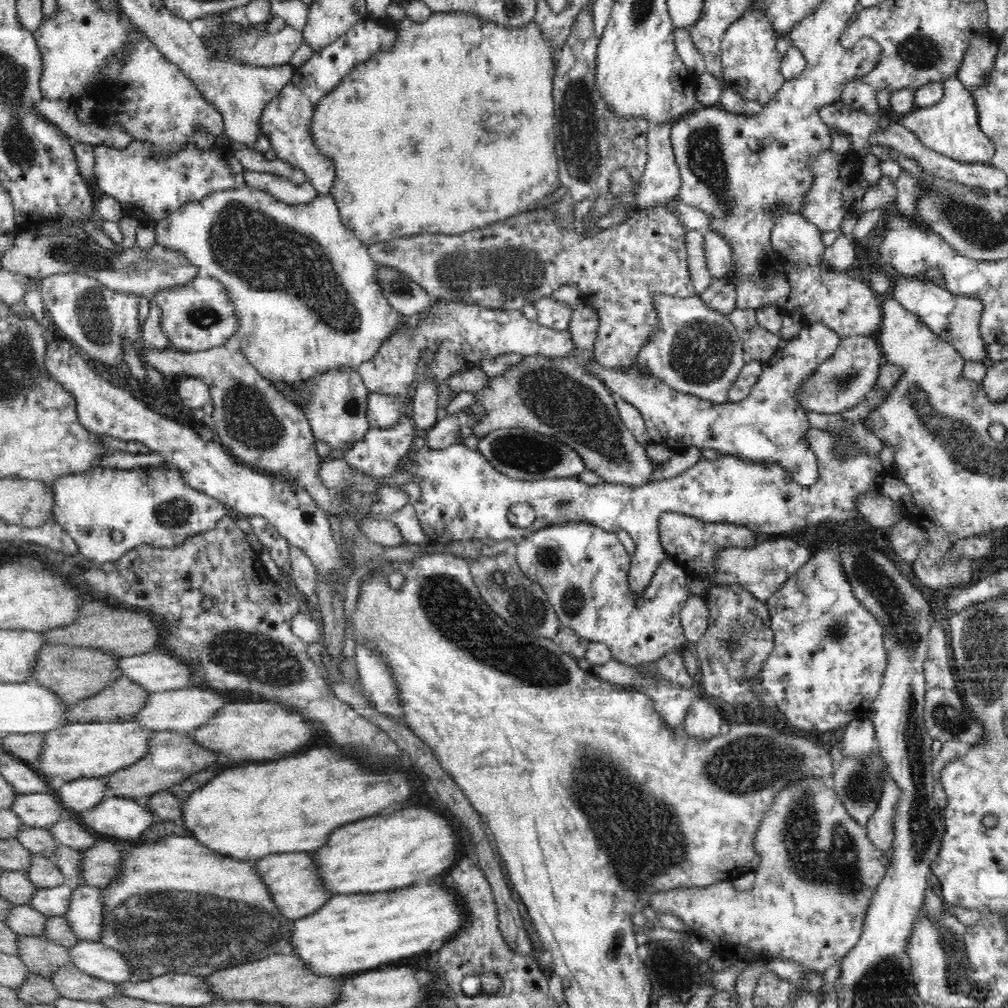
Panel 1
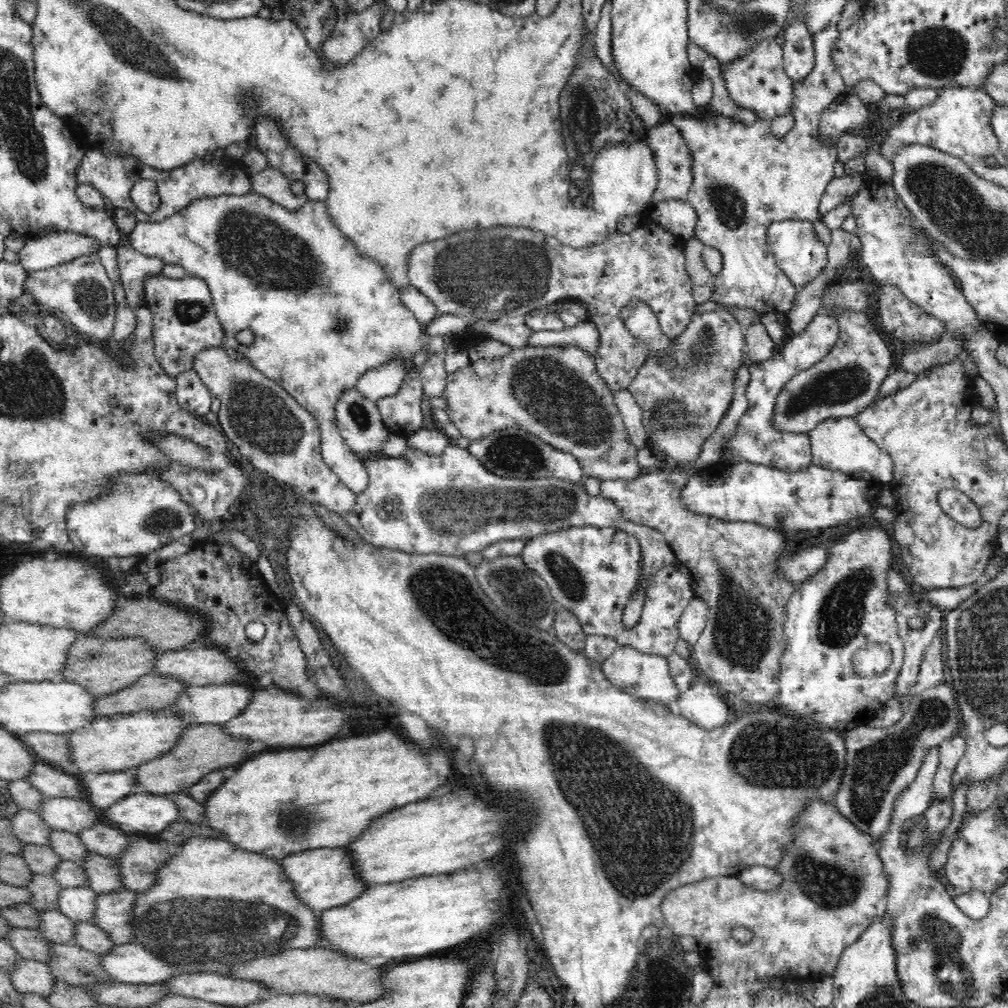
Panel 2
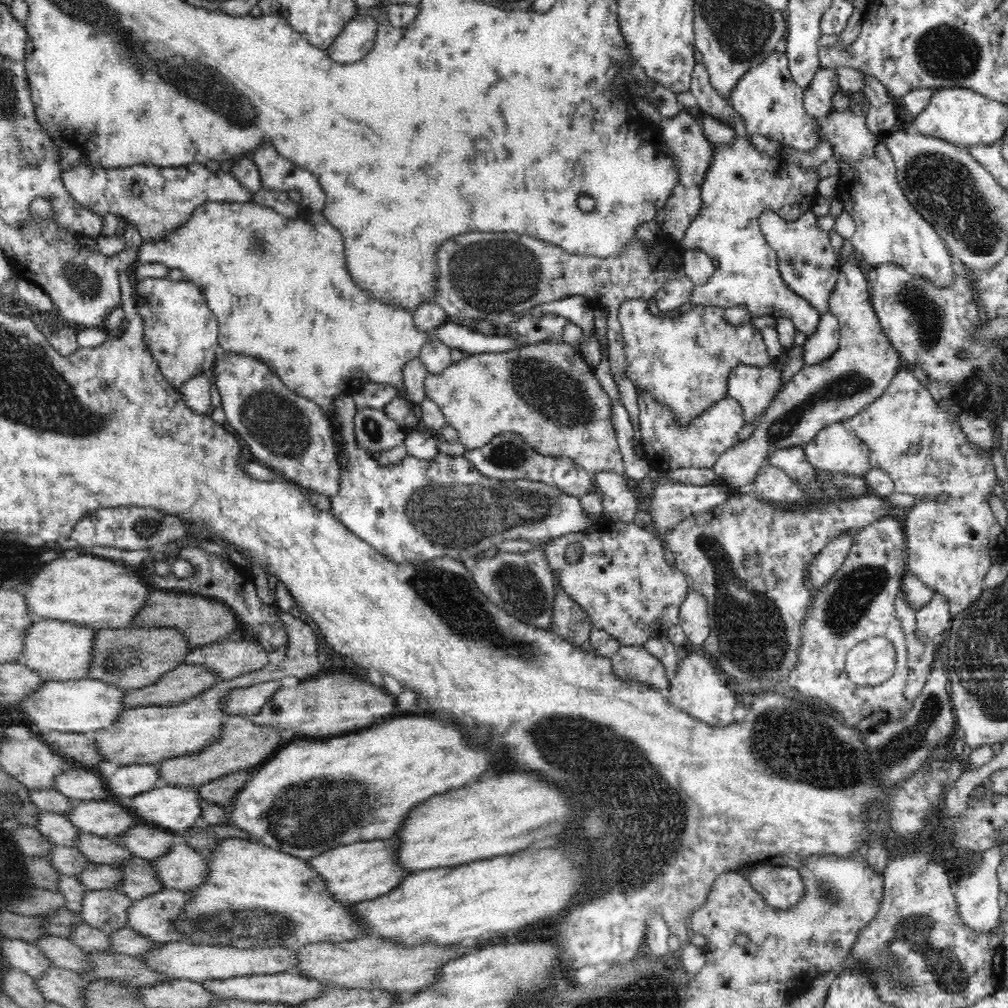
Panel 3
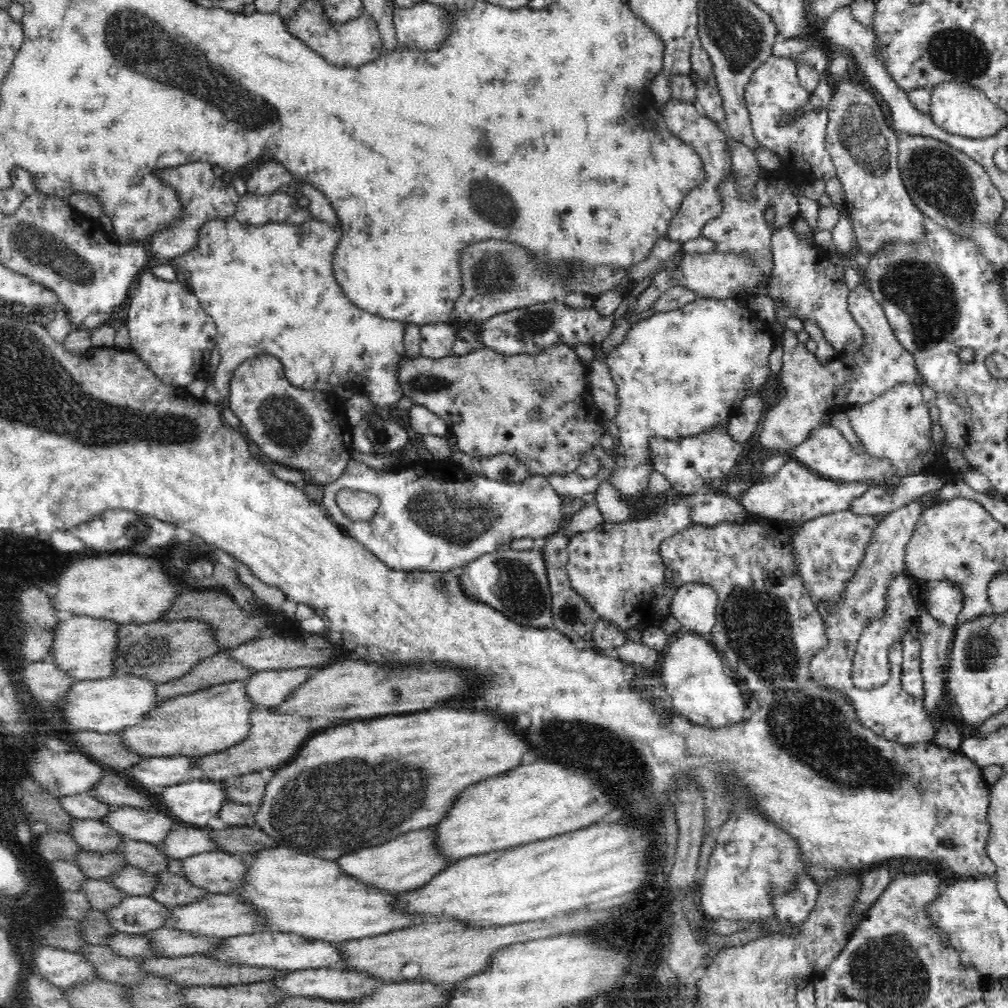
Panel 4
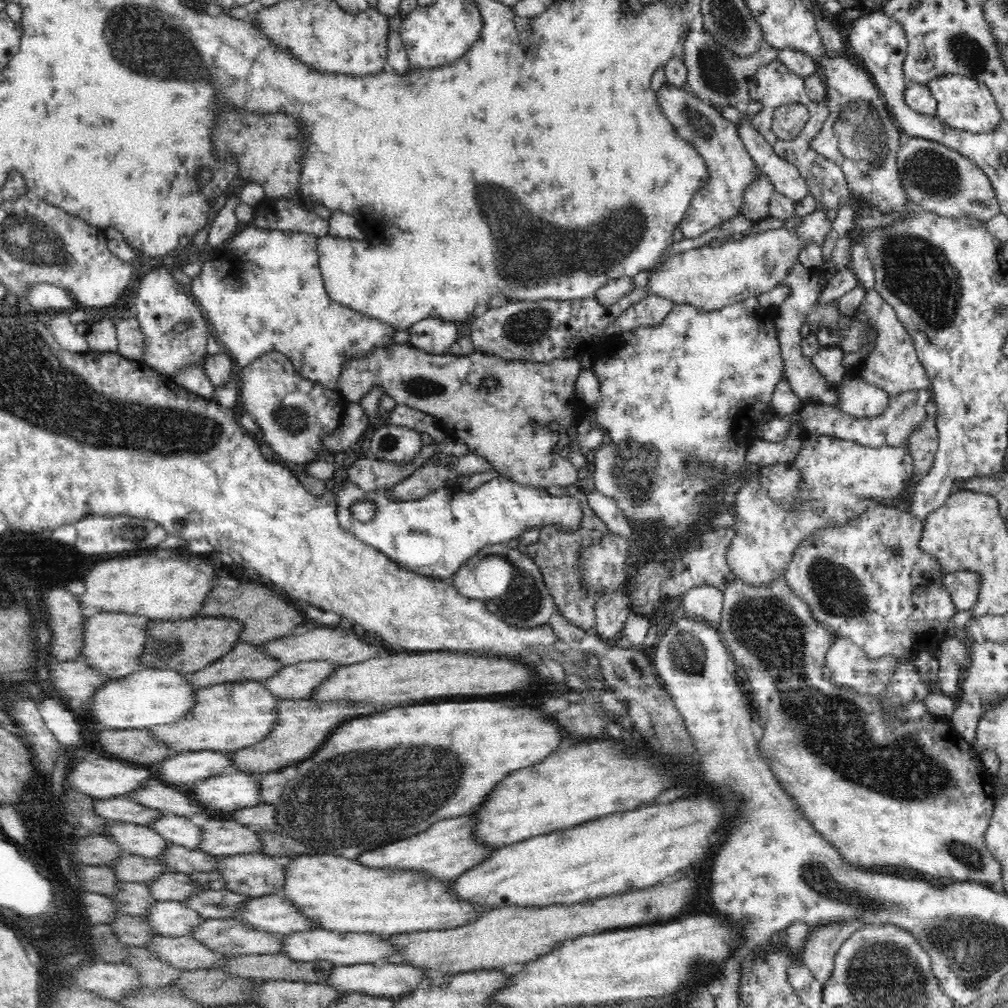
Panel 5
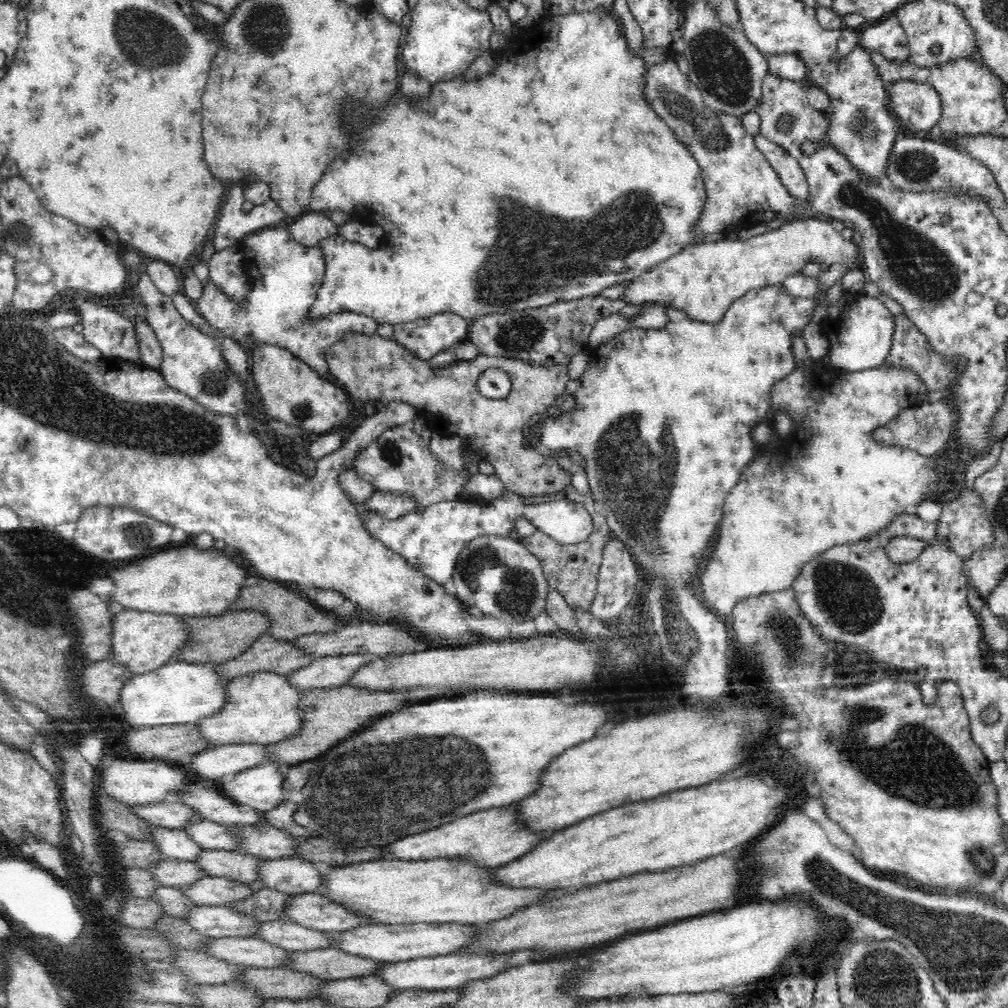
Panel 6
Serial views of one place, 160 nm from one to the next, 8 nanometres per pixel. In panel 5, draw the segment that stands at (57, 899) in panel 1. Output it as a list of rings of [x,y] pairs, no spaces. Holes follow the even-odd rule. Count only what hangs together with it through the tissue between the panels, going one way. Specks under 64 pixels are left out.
[[[156,901],[150,908],[146,919],[148,926],[156,935],[186,936],[204,919],[182,902]]]

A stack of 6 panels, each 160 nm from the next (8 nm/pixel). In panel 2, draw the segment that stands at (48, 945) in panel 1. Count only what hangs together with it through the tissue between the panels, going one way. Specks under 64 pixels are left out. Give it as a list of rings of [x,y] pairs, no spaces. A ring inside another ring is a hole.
[[[51,942],[51,959],[45,962],[52,976],[75,986],[92,986],[100,981],[112,981],[104,972],[101,955],[74,944]]]

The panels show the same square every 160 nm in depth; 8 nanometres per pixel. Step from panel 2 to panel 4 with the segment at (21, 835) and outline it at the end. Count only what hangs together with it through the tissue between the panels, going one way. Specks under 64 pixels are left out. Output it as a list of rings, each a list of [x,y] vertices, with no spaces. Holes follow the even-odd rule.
[[[74,819],[69,833],[74,836],[74,841],[78,846],[82,846],[84,851],[116,852],[118,846],[127,841],[101,819]]]

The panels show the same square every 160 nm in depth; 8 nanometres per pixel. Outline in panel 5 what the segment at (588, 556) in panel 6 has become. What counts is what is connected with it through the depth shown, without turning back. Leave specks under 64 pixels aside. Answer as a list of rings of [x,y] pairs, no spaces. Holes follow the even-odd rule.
[[[577,483],[571,484],[570,487],[550,486],[547,492],[554,497],[572,496],[580,502],[583,510],[583,517],[580,526],[576,530],[562,530],[556,524],[544,526],[539,531],[537,542],[530,544],[524,550],[534,559],[538,568],[541,570],[546,586],[549,588],[556,608],[564,618],[576,626],[584,628],[586,631],[594,631],[596,619],[594,606],[599,595],[595,590],[590,590],[583,585],[579,573],[579,552],[588,545],[599,541],[609,530],[602,519],[589,507],[587,494],[580,490]]]

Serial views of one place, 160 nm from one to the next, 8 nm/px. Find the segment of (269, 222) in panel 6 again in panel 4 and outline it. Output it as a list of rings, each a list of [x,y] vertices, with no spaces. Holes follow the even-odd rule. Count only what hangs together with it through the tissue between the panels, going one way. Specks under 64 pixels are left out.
[[[206,161],[191,162],[177,167],[158,169],[155,174],[158,178],[172,186],[180,199],[181,212],[177,221],[168,223],[157,230],[149,240],[150,252],[160,259],[173,259],[192,250],[197,243],[199,228],[213,218],[227,219],[234,217],[240,196],[236,193],[234,185],[226,184],[214,175],[212,164]]]

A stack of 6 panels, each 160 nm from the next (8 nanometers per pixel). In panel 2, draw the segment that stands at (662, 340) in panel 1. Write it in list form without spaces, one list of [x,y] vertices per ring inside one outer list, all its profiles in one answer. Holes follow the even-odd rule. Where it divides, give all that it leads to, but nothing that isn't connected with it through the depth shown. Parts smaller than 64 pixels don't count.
[[[727,310],[691,314],[688,326],[671,340],[671,355],[664,362],[647,358],[636,379],[628,386],[637,404],[641,406],[643,424],[649,434],[649,447],[672,456],[676,462],[685,463],[699,459],[702,445],[718,426],[732,400],[733,382],[745,358],[745,328]],[[680,402],[686,407],[686,425],[668,429],[656,421],[652,409],[666,404]]]

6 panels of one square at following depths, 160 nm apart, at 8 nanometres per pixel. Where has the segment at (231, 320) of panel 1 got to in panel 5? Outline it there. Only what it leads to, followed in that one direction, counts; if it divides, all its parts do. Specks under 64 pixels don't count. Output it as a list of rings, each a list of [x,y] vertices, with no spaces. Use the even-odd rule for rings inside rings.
[[[164,268],[150,271],[140,281],[135,305],[137,314],[135,319],[139,322],[140,330],[144,335],[143,356],[144,362],[157,375],[167,375],[171,379],[175,375],[186,371],[193,364],[198,364],[208,354],[206,344],[211,326],[195,300],[176,285],[171,272]],[[182,320],[189,320],[191,327],[185,331],[175,331],[174,326]]]

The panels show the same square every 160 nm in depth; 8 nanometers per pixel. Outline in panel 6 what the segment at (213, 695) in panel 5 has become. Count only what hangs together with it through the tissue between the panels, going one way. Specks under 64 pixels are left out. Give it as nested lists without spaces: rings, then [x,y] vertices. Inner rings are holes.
[[[258,672],[230,680],[225,686],[225,705],[218,713],[195,723],[210,746],[226,744],[264,744],[280,742],[300,732],[301,715],[297,708],[302,690],[287,681],[285,675]]]

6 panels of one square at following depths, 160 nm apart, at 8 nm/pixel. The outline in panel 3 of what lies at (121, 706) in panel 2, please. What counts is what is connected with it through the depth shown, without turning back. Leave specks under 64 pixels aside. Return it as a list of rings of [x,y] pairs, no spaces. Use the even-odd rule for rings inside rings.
[[[179,664],[151,685],[129,689],[123,696],[126,709],[140,706],[172,706],[183,703],[218,682],[205,666]]]

